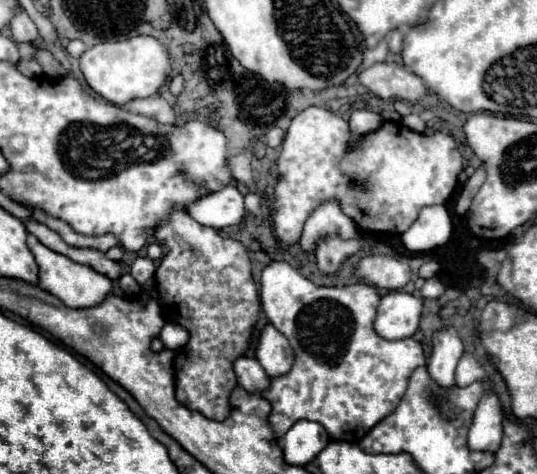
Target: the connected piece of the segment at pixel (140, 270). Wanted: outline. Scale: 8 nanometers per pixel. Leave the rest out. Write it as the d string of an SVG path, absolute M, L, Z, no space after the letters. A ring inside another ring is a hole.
M149 257L137 259L137 261L131 265L131 275L133 275L133 279L135 279L141 287L145 287L145 285L149 283L149 279L155 277L155 271L157 271L155 261L151 261Z

